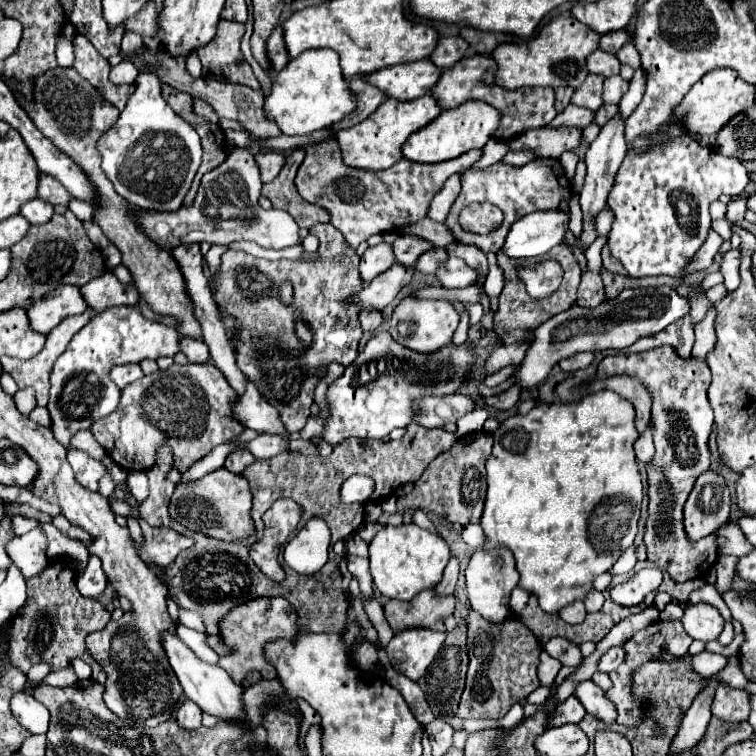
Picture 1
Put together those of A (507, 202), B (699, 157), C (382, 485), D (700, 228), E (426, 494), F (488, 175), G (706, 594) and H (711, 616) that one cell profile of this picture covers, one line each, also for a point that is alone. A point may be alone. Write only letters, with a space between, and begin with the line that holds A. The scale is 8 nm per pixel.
A F
B D
C
E
G
H

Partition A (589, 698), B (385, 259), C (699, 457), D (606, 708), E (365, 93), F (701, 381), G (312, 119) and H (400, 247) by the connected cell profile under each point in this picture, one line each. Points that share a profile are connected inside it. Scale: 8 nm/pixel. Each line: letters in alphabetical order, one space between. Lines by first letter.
A D
B
C F
E
G
H

